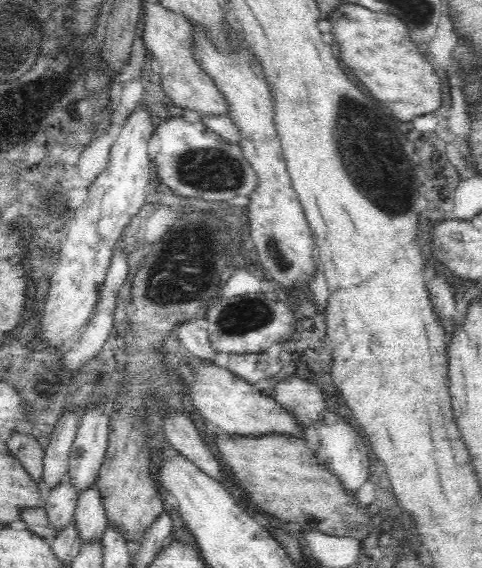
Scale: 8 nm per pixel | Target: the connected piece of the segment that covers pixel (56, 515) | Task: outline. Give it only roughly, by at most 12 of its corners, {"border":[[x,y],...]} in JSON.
{"border":[[66,477],[43,501],[55,536],[72,525],[78,493]]}

